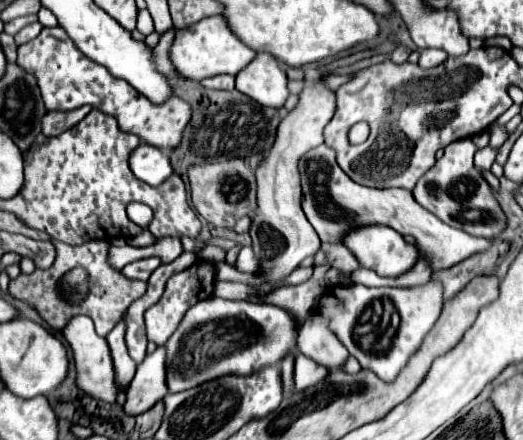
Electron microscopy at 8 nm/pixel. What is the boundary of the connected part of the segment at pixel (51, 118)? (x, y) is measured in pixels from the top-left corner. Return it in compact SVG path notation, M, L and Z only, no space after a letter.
M81 106L73 112L47 112L43 118L43 130L41 132L45 136L59 136L61 132L79 124L89 112L91 112L89 106Z

